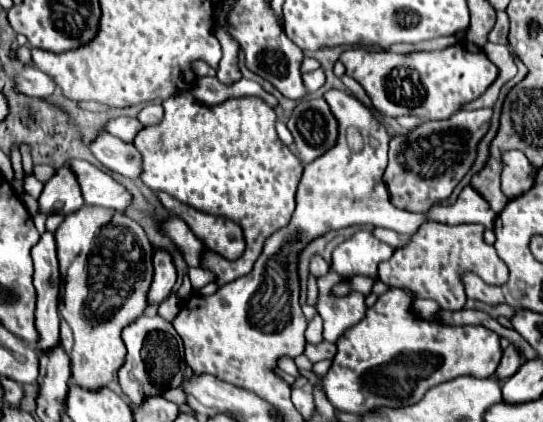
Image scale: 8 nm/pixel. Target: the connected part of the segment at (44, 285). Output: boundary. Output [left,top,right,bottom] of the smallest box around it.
[32,233,60,351]

